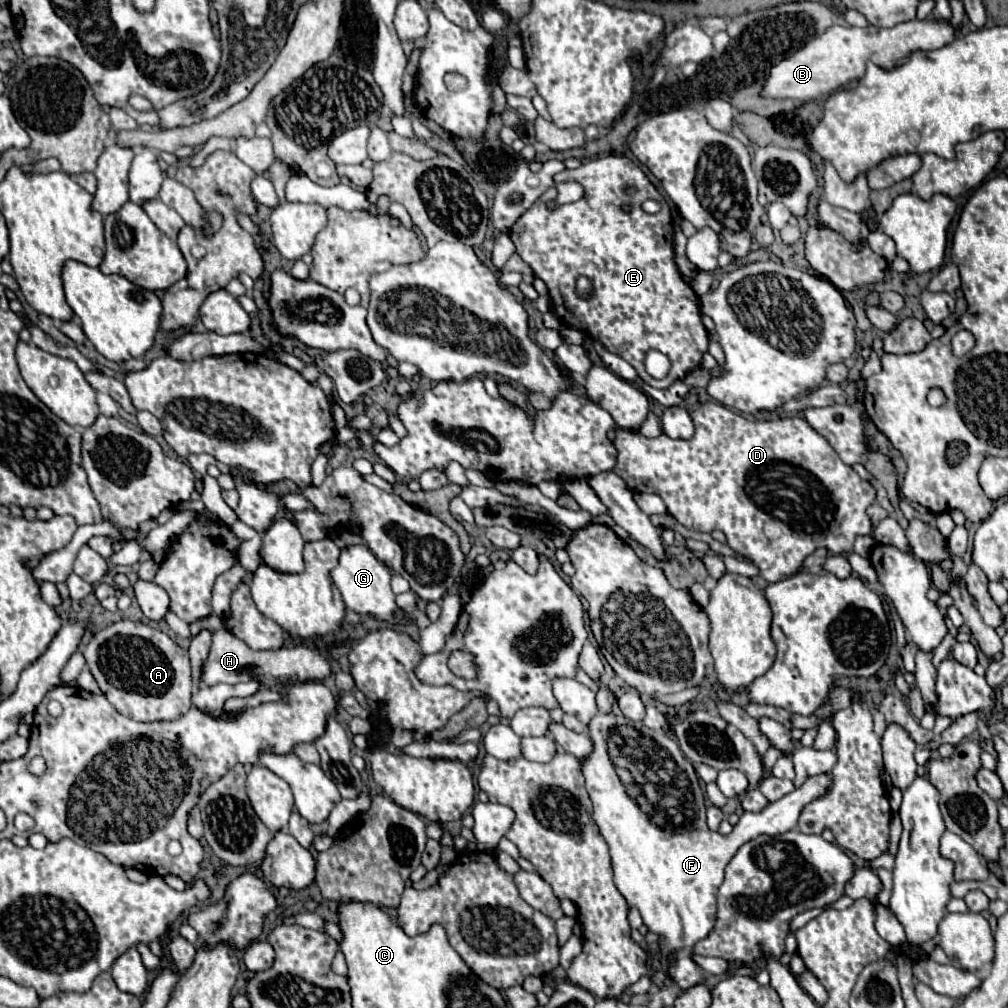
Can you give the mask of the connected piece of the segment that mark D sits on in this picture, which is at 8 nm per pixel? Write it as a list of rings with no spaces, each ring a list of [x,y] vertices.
[[[705,402],[699,408],[691,410],[690,414],[693,424],[695,424],[695,434],[689,440],[673,440],[665,432],[661,432],[657,438],[647,438],[643,434],[617,434],[613,440],[613,444],[617,448],[617,464],[615,464],[613,472],[617,476],[621,476],[633,492],[653,492],[653,494],[661,496],[667,506],[667,512],[673,518],[677,518],[685,528],[697,530],[697,532],[709,532],[709,534],[713,530],[721,530],[727,536],[727,544],[733,550],[749,556],[759,568],[763,568],[761,576],[767,582],[777,582],[785,576],[795,574],[801,568],[801,562],[819,546],[827,548],[831,554],[847,554],[853,548],[855,536],[871,534],[873,524],[871,524],[871,518],[865,514],[865,510],[875,502],[873,486],[867,480],[861,480],[859,474],[851,466],[845,466],[845,462],[841,462],[841,458],[837,458],[837,452],[833,450],[833,446],[829,446],[829,442],[825,442],[825,438],[821,438],[821,434],[817,434],[817,430],[813,430],[805,422],[805,418],[793,416],[793,418],[781,418],[781,420],[747,420],[747,418],[739,416],[739,412],[729,410],[727,406],[717,404],[717,402]]]

